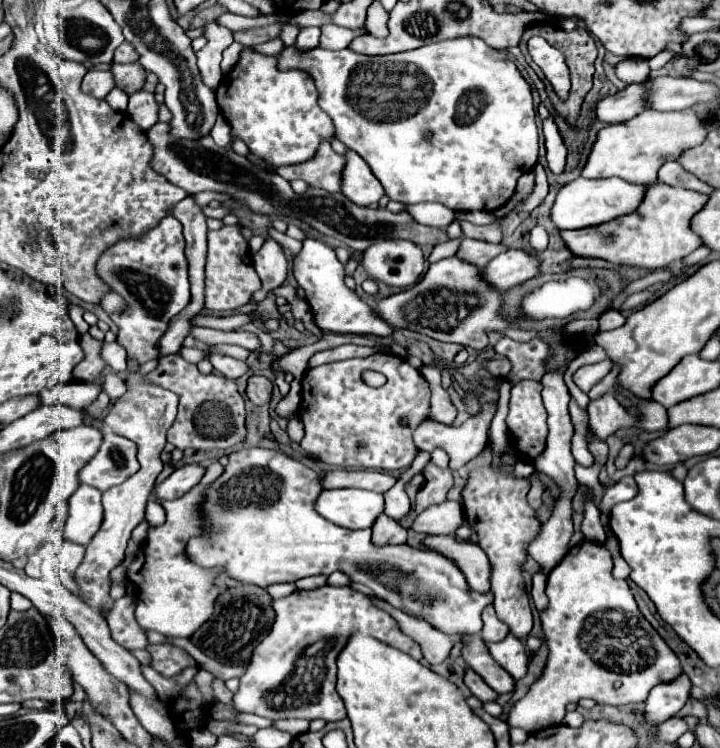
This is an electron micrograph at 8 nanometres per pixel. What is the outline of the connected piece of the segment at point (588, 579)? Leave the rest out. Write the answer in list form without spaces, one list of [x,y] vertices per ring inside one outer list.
[[[582,541],[574,545],[564,559],[550,571],[546,595],[548,607],[540,611],[544,639],[548,645],[548,661],[538,681],[530,687],[526,697],[512,705],[508,715],[510,727],[522,727],[524,731],[540,731],[544,727],[560,725],[568,703],[578,699],[594,699],[598,705],[636,705],[644,703],[650,689],[656,683],[670,683],[682,675],[682,667],[672,649],[642,617],[626,581],[612,577],[612,559],[604,545]]]

